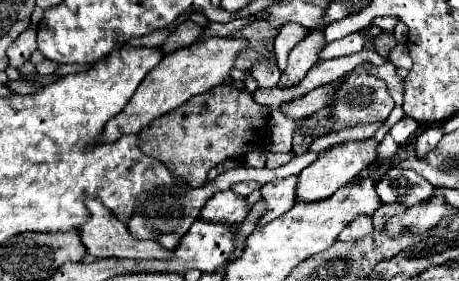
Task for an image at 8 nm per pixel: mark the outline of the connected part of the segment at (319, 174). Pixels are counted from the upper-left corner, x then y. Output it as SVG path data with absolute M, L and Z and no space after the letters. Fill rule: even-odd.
M373 138L333 146L315 164L307 166L297 176L297 192L295 192L297 202L319 202L319 200L325 200L329 196L333 196L343 184L351 182L355 176L359 176L361 170L365 170L371 164L371 160L375 160L375 152L377 152L377 142Z

